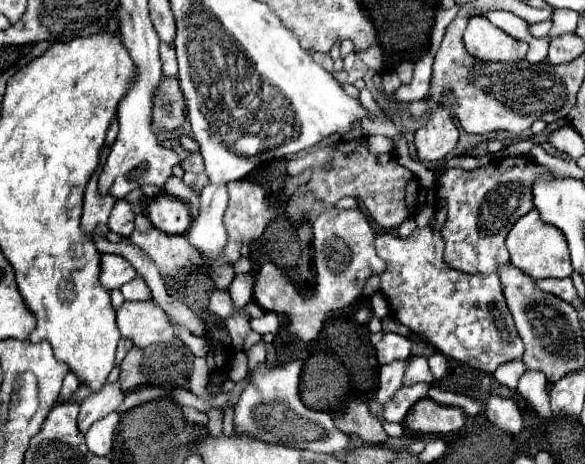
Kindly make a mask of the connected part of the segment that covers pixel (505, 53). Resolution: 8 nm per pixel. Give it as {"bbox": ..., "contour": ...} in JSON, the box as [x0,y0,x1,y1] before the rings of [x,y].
{"bbox":[463,16,529,62],"contour":[[[473,16],[463,36],[467,52],[483,62],[515,62],[523,60],[529,44],[511,38],[483,16]]]}

